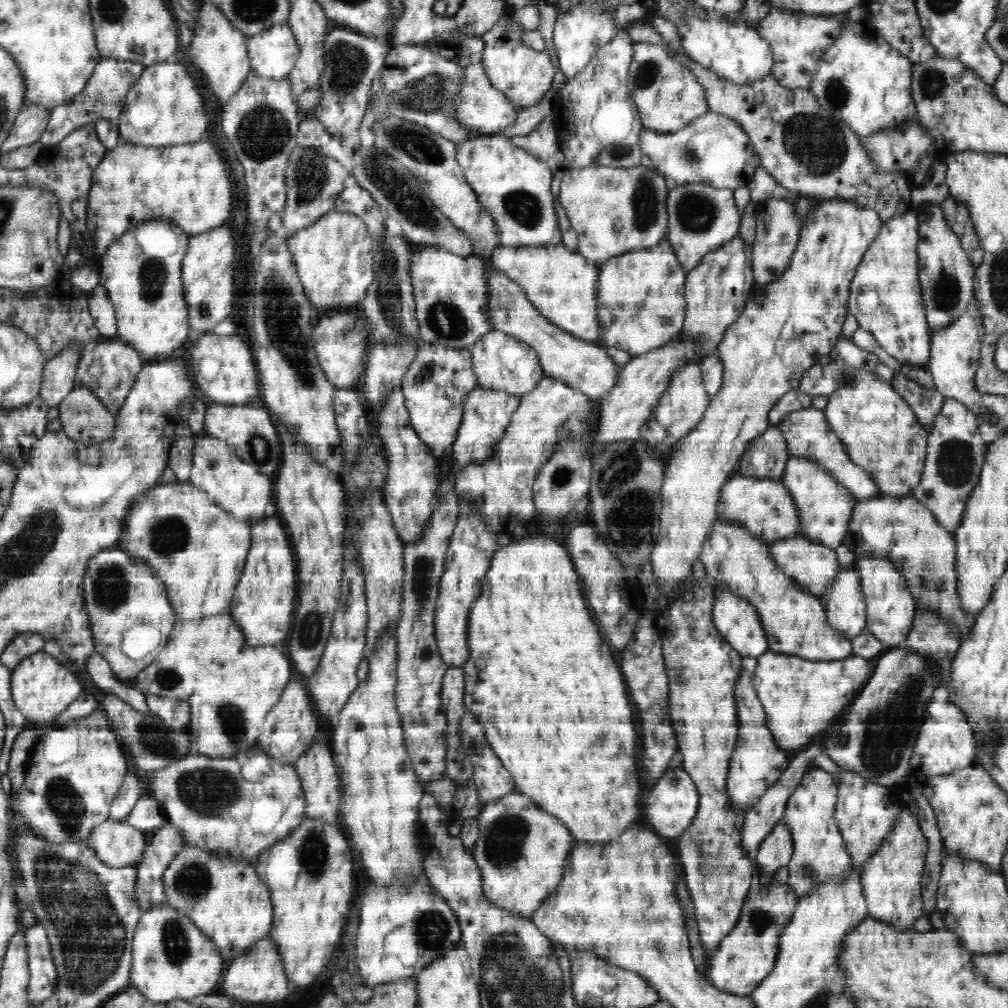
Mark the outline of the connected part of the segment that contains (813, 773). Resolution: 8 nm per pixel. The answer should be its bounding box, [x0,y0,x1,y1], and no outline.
[782,767,855,897]

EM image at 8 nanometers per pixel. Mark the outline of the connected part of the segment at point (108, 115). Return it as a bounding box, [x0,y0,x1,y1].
[39,57,145,146]

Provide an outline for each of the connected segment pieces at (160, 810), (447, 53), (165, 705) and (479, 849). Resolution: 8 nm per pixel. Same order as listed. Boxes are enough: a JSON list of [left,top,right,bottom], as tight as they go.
[[125,793,168,832],[416,36,485,67],[146,695,191,733],[471,790,577,919]]

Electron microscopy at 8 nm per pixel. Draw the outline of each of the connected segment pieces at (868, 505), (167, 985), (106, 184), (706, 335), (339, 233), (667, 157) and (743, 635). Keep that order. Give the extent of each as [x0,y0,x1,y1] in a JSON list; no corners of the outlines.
[[842,495,976,642],[130,903,227,1003],[86,138,233,256],[681,235,755,360],[286,211,376,314],[639,110,761,190],[712,587,768,658]]

